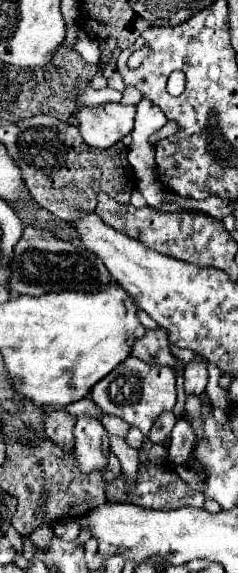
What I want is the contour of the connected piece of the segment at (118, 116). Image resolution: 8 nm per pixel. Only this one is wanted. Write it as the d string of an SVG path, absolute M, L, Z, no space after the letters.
M122 103L102 105L98 113L82 109L82 113L78 113L80 121L78 129L88 145L106 149L122 141L128 133L132 133L134 115L136 115L136 105L122 105Z

